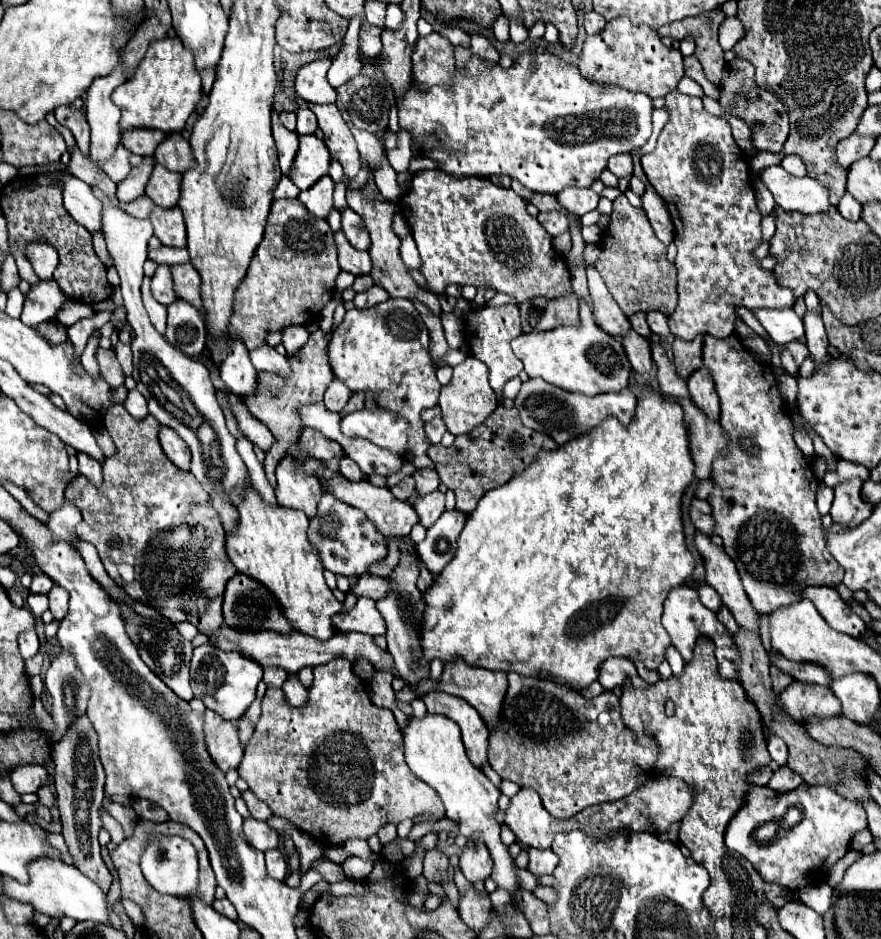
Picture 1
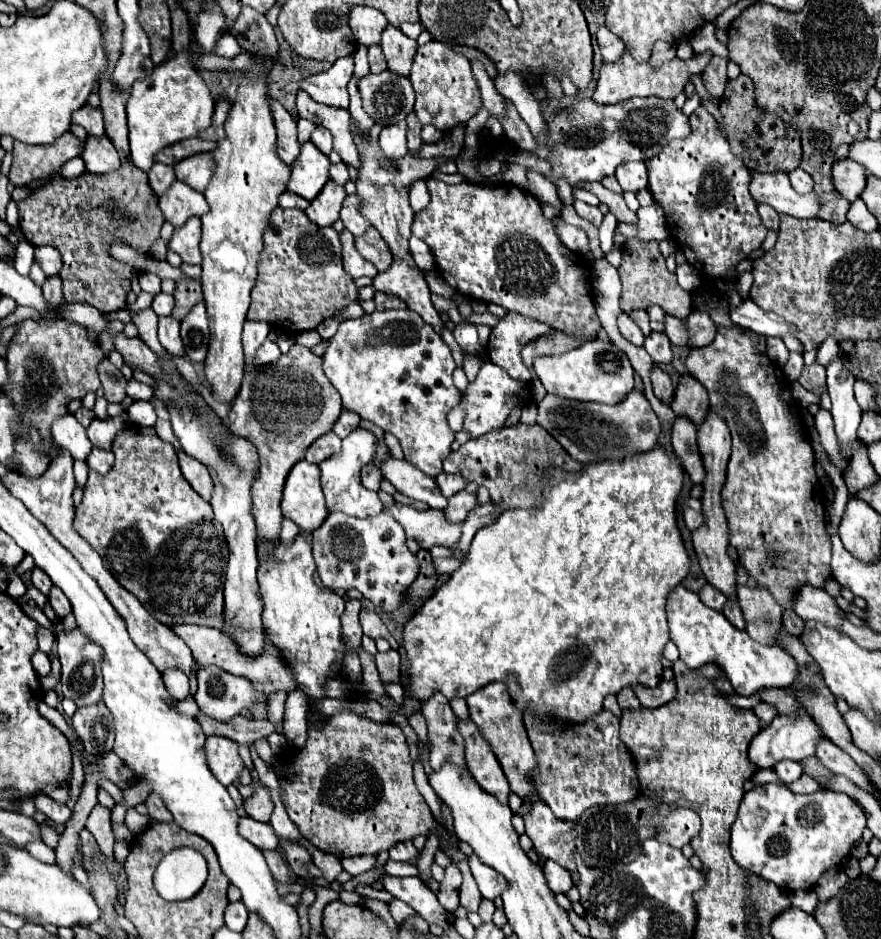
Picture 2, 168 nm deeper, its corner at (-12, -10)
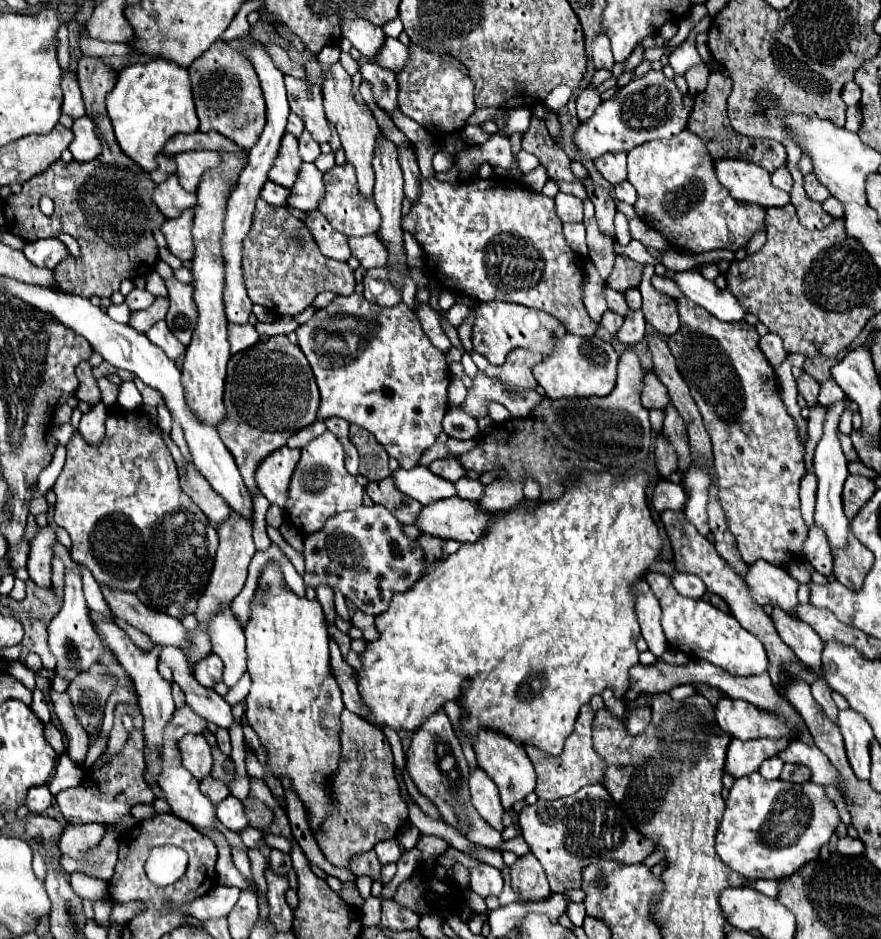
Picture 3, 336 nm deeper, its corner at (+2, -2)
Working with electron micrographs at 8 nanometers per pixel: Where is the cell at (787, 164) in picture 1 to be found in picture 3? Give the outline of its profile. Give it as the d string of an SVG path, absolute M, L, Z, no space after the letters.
M786 166L778 168L776 172L772 172L770 180L772 180L772 186L776 186L776 188L780 188L784 192L790 192L790 188L792 188L792 176L790 176Z

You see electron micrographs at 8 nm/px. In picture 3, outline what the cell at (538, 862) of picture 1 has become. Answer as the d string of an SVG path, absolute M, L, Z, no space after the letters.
M530 852L526 856L520 856L510 866L510 884L516 894L522 896L522 900L544 900L550 896L550 886L544 874L544 868L540 866L538 858Z

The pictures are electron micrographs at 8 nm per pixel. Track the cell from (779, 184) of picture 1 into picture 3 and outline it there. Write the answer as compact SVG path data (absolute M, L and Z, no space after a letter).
M722 158L714 160L714 168L722 186L738 202L754 202L764 208L790 202L790 194L770 186L770 174L752 162Z

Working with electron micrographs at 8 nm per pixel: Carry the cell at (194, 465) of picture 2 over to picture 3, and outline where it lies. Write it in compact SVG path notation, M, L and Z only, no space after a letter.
M186 464L186 474L180 478L182 482L182 490L194 500L194 504L198 504L198 508L214 522L214 524L222 524L224 520L228 520L230 516L230 508L226 506L226 502L212 490L212 486L206 482L206 478L202 478L202 474Z

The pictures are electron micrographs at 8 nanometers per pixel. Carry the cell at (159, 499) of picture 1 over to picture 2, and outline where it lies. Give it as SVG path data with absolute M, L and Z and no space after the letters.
M136 424L126 426L124 430L118 432L118 436L114 440L114 454L116 454L116 462L114 462L112 470L106 476L100 476L94 470L90 470L88 482L84 486L84 498L82 498L80 506L76 508L76 518L74 518L76 532L104 558L104 566L108 566L108 570L112 570L112 576L128 592L132 592L142 602L142 606L148 612L152 612L152 616L158 622L168 624L168 626L174 626L174 624L200 624L200 626L212 626L212 628L222 630L226 626L226 620L224 620L224 574L226 574L226 560L228 560L228 544L226 544L224 530L222 530L220 522L212 514L212 506L182 476L182 472L178 468L178 458L176 458L174 446L170 442L160 440L160 436L156 434L154 428L144 428L144 426L136 426Z

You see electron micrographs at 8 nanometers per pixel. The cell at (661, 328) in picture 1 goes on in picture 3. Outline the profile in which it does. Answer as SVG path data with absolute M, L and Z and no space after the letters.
M628 288L624 292L624 298L626 298L626 304L630 306L630 310L638 310L642 306L642 296L640 296L638 288Z

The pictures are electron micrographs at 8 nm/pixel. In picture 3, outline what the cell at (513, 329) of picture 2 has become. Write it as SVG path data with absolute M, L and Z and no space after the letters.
M476 302L474 306L474 326L472 326L472 344L478 354L482 354L490 364L502 364L514 348L526 348L526 344L536 344L536 352L550 356L558 340L566 334L564 324L548 312L526 308L520 304L508 302Z

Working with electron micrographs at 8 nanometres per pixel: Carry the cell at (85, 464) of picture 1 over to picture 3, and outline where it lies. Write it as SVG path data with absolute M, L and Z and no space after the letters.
M102 402L94 404L94 406L90 408L90 412L82 414L78 432L86 438L86 442L90 442L90 444L102 442L102 438L104 438L104 434L106 434L106 430L104 430L106 416L108 416L108 410L106 410L106 406L102 406Z

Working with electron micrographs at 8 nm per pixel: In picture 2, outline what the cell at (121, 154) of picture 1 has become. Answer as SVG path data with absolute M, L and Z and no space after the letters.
M88 136L86 144L88 146L84 146L82 160L86 162L88 172L108 174L108 172L114 172L114 170L120 168L118 152L116 152L116 148L114 148L114 144L110 142L108 136L100 136L100 138Z

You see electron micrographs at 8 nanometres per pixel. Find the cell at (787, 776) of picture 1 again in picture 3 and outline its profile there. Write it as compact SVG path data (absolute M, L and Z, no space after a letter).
M784 764L784 770L782 770L780 778L788 780L788 782L802 784L802 782L810 780L810 770L806 766L802 766L802 764Z

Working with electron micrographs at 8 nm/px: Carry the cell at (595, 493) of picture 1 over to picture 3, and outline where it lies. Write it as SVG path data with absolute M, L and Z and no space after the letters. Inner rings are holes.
M580 472L576 480L572 478L566 480L566 492L560 500L540 502L534 512L530 512L526 506L506 512L488 528L488 532L476 544L462 544L462 548L456 554L450 554L436 568L432 566L414 584L412 590L394 594L390 608L384 614L378 614L374 620L374 626L380 638L374 642L366 642L366 650L364 654L360 654L362 668L354 670L354 676L358 680L358 692L362 696L362 702L368 706L368 714L364 716L364 720L368 720L370 724L378 728L388 726L396 732L398 730L414 732L418 730L418 726L422 726L428 720L428 716L440 710L444 702L458 700L458 706L462 710L460 714L462 736L468 742L474 742L478 730L486 728L486 730L494 730L508 736L520 746L530 744L550 756L560 756L566 736L570 736L574 730L574 722L578 718L580 706L588 704L594 694L602 694L606 688L610 688L616 698L624 698L628 690L628 670L634 664L638 664L636 640L640 638L640 626L634 614L632 584L644 576L644 572L658 558L660 548L662 548L658 528L646 504L646 484L648 484L646 472L626 474L624 478L614 478L608 472L602 472L602 474ZM466 678L472 678L472 684L460 694L460 686Z

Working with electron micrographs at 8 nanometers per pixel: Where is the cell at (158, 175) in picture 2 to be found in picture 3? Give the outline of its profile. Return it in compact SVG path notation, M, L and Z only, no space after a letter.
M160 154L158 156L158 170L154 170L150 176L152 176L152 180L156 182L156 184L160 184L160 182L164 182L168 176L172 176L174 172L176 172L176 162L174 162L174 158L172 156L166 156L166 154Z

